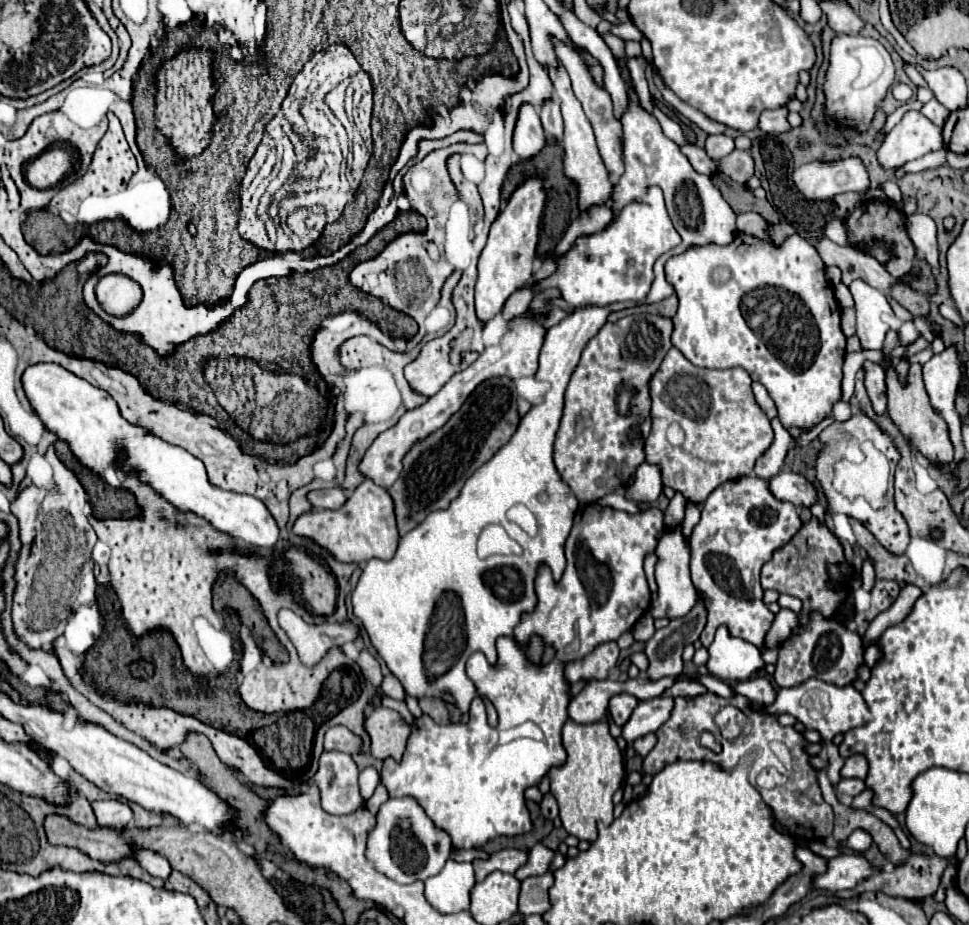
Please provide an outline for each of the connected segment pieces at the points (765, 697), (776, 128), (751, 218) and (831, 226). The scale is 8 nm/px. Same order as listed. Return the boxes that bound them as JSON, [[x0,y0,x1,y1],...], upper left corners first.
[[733,676,775,704],[759,108,789,134],[737,212,769,238],[825,220,847,246]]

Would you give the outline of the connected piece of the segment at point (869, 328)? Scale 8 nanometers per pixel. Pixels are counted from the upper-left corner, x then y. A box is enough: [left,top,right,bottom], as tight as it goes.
[849,280,895,350]

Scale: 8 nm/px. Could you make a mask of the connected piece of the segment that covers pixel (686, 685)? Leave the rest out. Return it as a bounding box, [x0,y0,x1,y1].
[661,680,707,696]

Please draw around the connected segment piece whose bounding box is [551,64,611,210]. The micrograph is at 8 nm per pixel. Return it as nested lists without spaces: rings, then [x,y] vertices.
[[[561,64],[555,70],[551,70],[551,80],[553,80],[555,96],[561,102],[561,114],[563,114],[563,122],[565,122],[565,136],[563,136],[565,176],[579,184],[579,206],[581,206],[581,210],[585,210],[591,204],[603,204],[605,198],[611,194],[611,182],[609,182],[605,164],[599,156],[593,128],[591,128],[589,120],[585,118],[585,112],[581,110],[581,102],[577,102],[577,98],[573,96],[569,76],[567,76],[565,68],[561,68]]]

